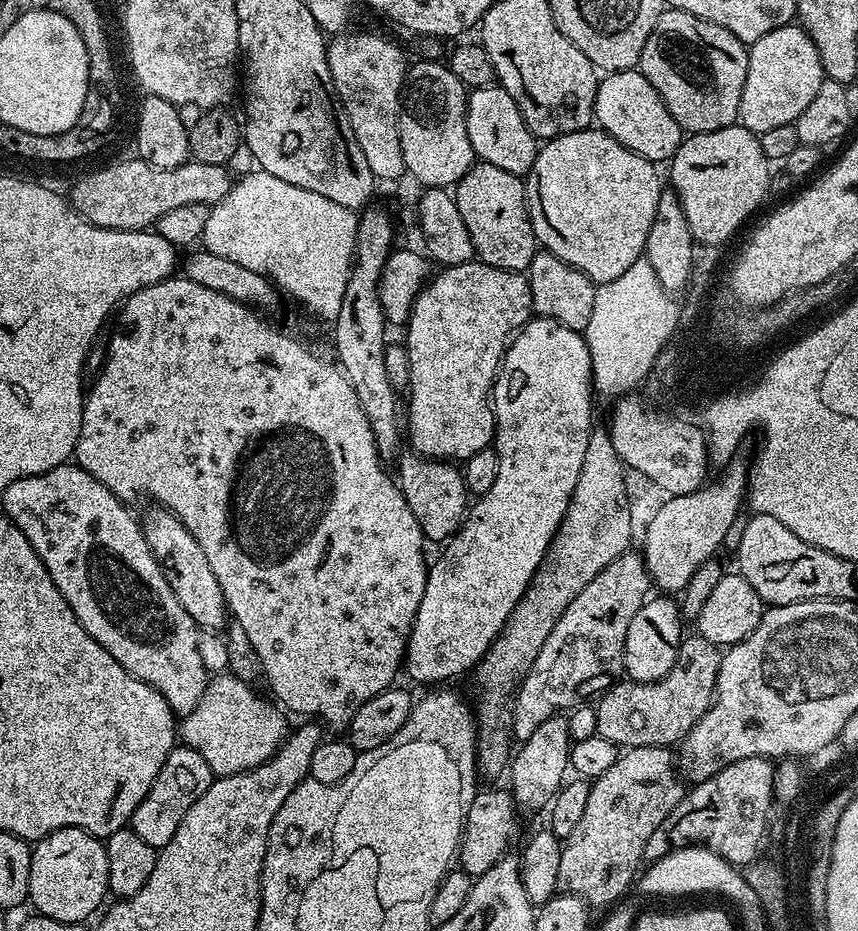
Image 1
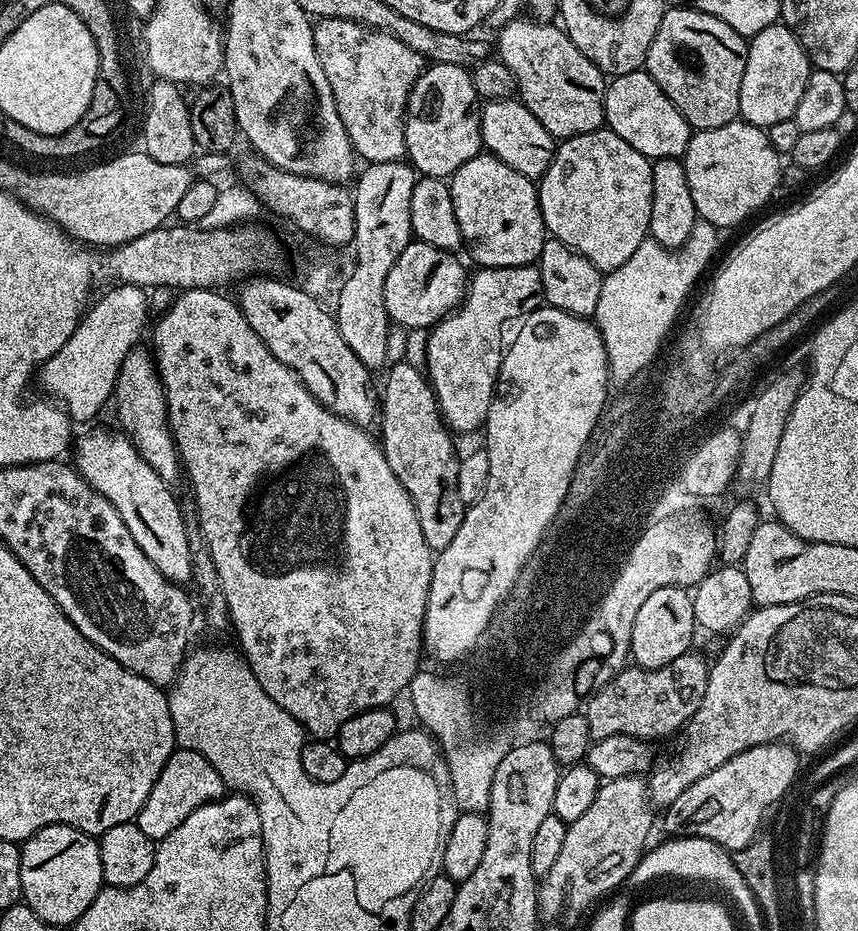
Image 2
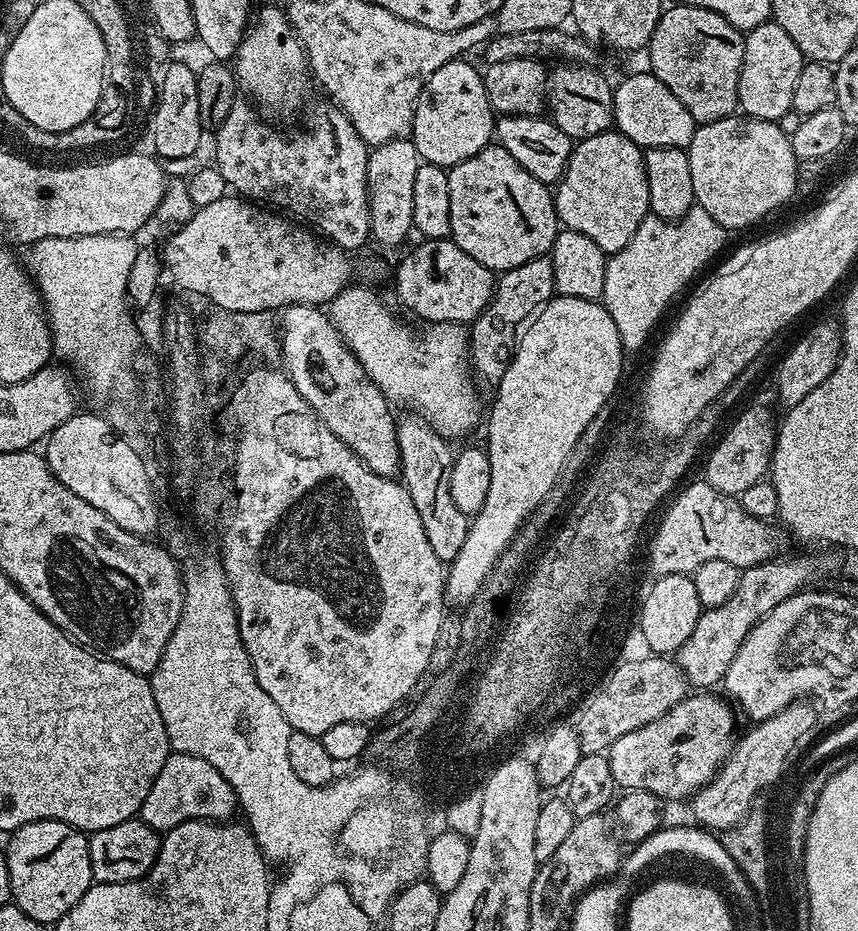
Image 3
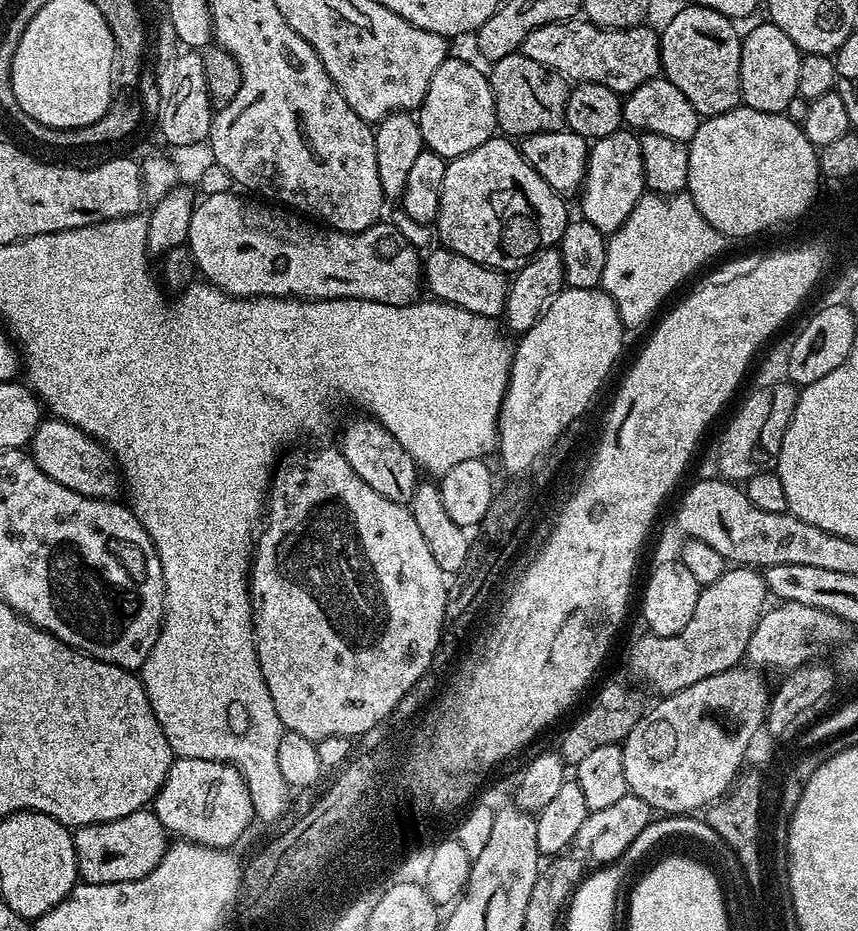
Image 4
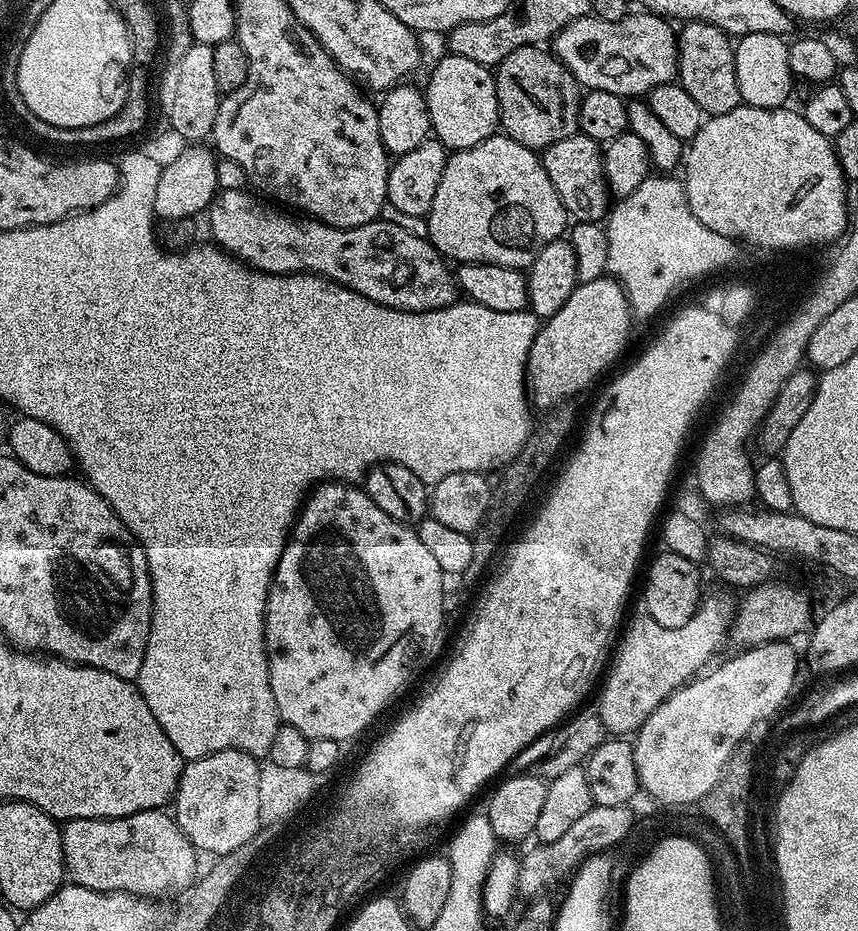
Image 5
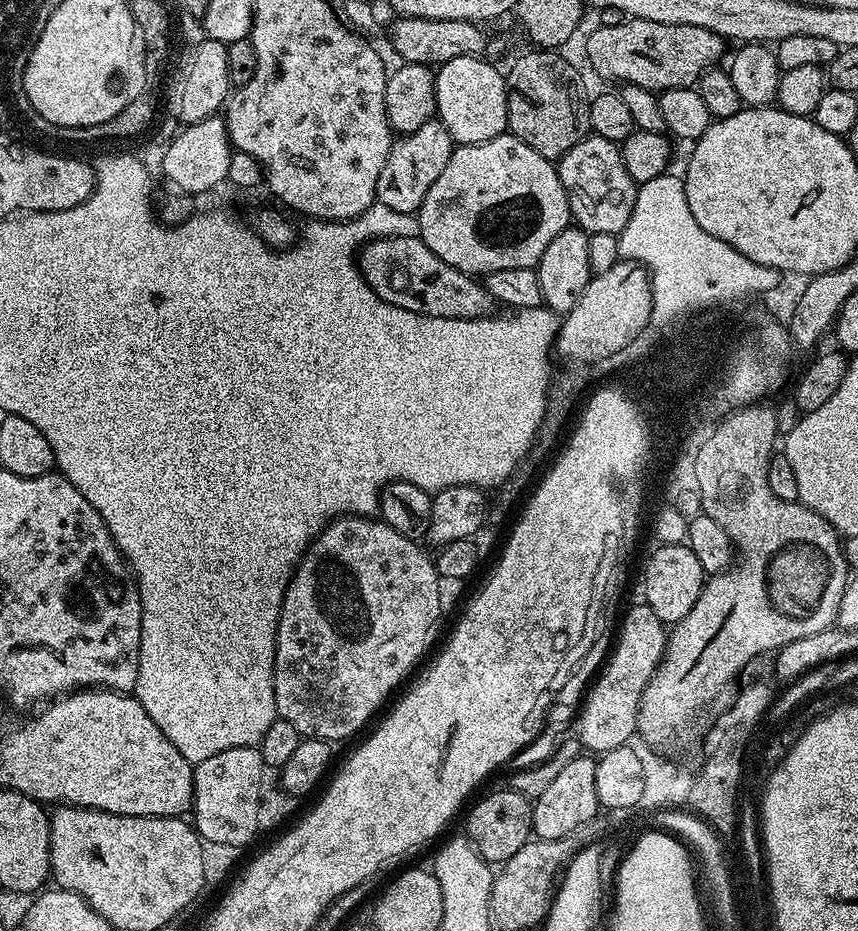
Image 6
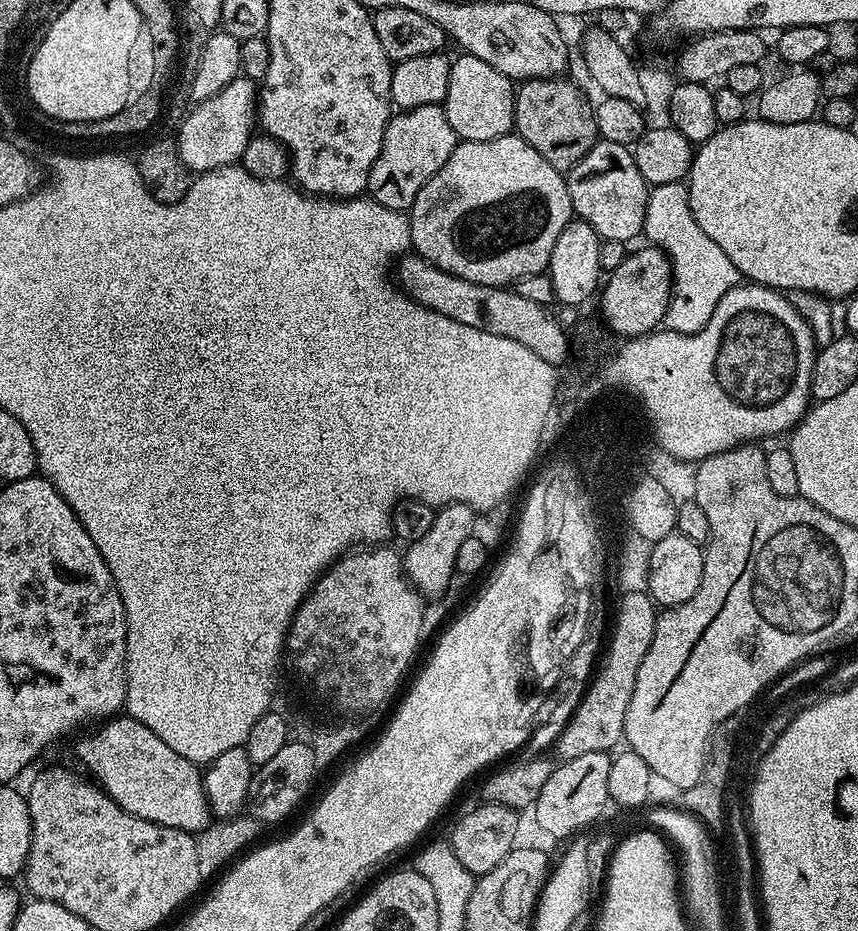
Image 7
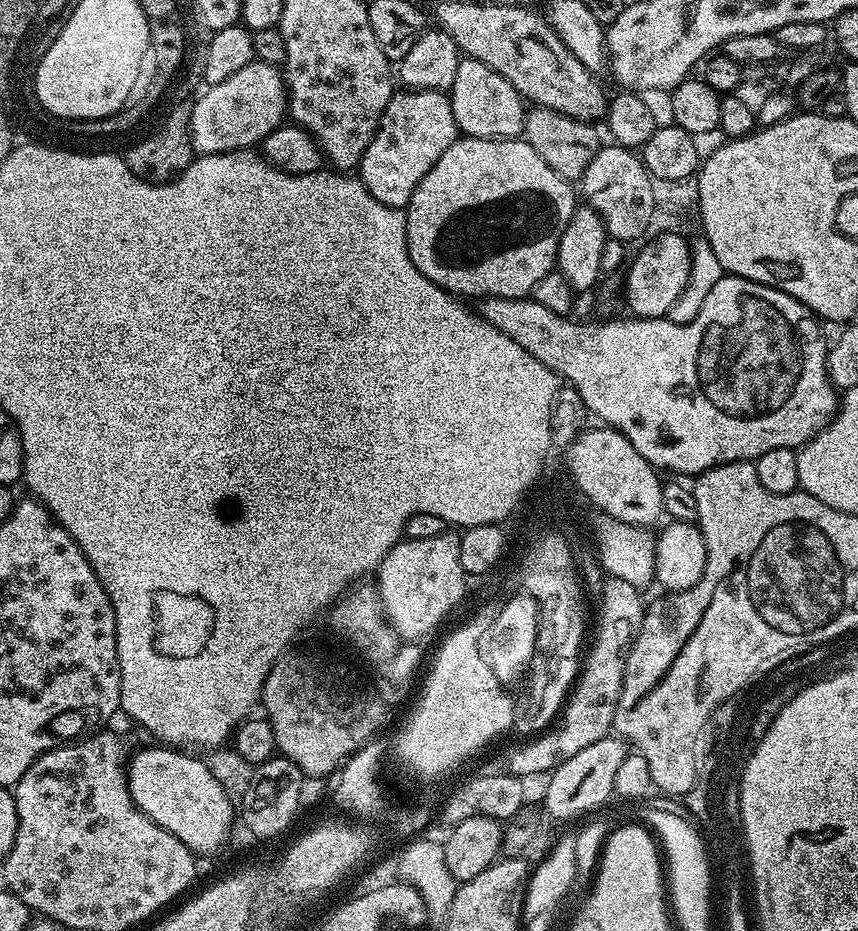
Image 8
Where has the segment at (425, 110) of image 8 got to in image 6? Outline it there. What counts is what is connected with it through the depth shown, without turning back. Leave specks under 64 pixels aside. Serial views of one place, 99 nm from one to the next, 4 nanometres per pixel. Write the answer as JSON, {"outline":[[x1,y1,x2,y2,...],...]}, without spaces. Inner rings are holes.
{"outline":[[436,118,426,122,426,126,418,126,418,130,405,132,399,138,393,139,386,166,382,166,382,174,378,174,377,201,394,210,419,213,426,198,426,190,434,186,438,174,442,174,446,162,450,162,453,147,452,136,446,126]]}

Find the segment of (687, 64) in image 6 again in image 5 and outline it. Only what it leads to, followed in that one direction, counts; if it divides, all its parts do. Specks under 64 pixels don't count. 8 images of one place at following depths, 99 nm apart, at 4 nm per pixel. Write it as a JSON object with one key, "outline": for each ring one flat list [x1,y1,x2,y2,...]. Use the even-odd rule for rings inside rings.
{"outline":[[647,10,633,11,618,22,606,22,589,14,566,25,551,41,550,48,566,66,566,70,574,74,581,89,590,92,606,90,625,98,644,98,658,86,673,83,679,73,679,41,675,27,671,26,674,27,665,17]]}

